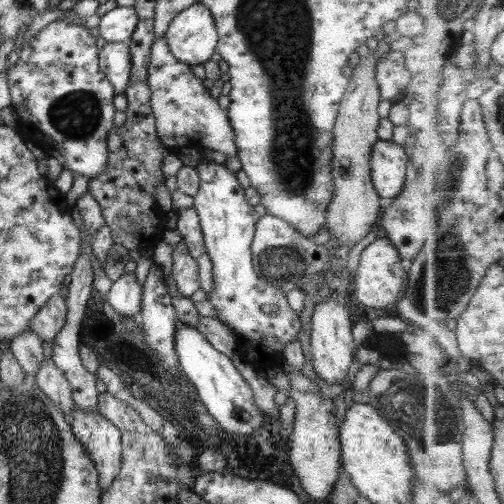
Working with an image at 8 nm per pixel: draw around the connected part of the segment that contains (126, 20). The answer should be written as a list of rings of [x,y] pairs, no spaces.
[[[117,6],[101,17],[97,29],[107,43],[129,43],[138,21],[133,7]]]

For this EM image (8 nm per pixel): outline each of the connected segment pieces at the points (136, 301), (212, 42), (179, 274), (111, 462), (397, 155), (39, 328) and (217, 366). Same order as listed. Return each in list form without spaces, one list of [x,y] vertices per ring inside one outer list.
[[[128,273],[112,284],[107,302],[122,317],[137,319],[142,307],[142,295],[143,288],[136,281],[135,274]]]
[[[197,2],[172,19],[163,38],[179,62],[192,65],[211,60],[219,36],[211,10]]]
[[[184,242],[174,245],[172,259],[172,278],[175,281],[177,291],[182,297],[190,298],[197,290],[200,290],[198,263],[192,258]]]
[[[75,407],[69,416],[72,432],[92,459],[98,471],[100,492],[104,492],[114,482],[121,469],[122,443],[120,431],[109,420],[105,419],[99,410],[86,411]]]
[[[380,140],[371,152],[371,179],[382,198],[396,198],[401,194],[413,168],[413,156],[407,147]]]
[[[57,292],[53,294],[44,307],[28,321],[30,329],[33,330],[42,342],[54,340],[58,331],[66,322],[66,299]]]
[[[177,322],[175,349],[180,370],[196,386],[200,400],[219,425],[232,435],[250,436],[264,424],[264,412],[254,401],[254,394],[246,380],[240,375],[231,359],[218,352],[204,335],[190,325]]]

